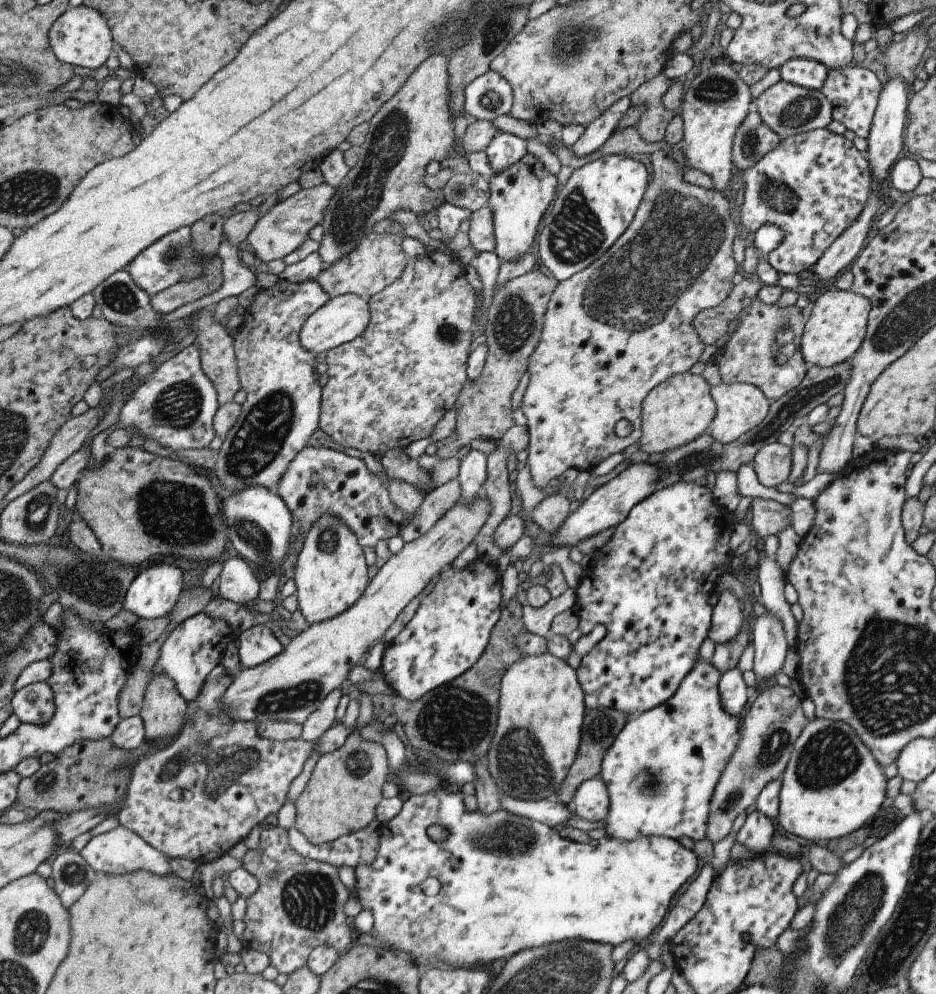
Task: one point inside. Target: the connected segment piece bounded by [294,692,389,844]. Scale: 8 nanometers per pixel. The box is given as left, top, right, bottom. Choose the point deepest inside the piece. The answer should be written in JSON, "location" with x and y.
{"location":[344,788]}

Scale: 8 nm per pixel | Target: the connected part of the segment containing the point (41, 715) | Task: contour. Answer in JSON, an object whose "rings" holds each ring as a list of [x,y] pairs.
{"rings":[[[45,681],[30,683],[14,692],[10,705],[20,723],[40,725],[52,715],[51,689]]]}

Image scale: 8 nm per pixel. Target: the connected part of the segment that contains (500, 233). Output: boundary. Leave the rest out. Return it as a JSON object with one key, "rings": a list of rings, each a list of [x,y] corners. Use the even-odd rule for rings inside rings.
{"rings":[[[484,151],[472,152],[466,156],[469,169],[485,176],[490,186],[486,205],[491,208],[494,238],[492,250],[500,261],[518,261],[529,250],[541,216],[555,197],[557,187],[555,175],[548,173],[532,153],[521,156],[515,164],[503,168],[503,172],[493,172]]]}

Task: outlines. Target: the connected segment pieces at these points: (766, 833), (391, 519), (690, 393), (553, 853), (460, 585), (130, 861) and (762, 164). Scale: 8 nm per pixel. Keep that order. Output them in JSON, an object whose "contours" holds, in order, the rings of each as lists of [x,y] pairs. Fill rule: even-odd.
{"contours":[[[[757,809],[746,814],[746,818],[736,833],[737,842],[745,845],[752,857],[771,850],[773,834],[770,818],[764,817]]],[[[324,446],[304,447],[293,460],[287,464],[281,474],[275,492],[287,510],[291,512],[293,526],[299,534],[305,534],[311,524],[323,514],[329,512],[337,516],[349,530],[355,534],[361,547],[374,547],[377,540],[385,540],[398,535],[411,518],[405,518],[391,502],[377,480],[375,474],[368,472],[364,462],[359,458],[351,458],[339,450],[323,448]]],[[[685,371],[672,374],[655,385],[641,404],[641,436],[637,438],[639,450],[659,453],[679,448],[707,432],[716,406],[710,395],[710,387],[701,375]]],[[[445,784],[435,792],[425,792],[419,796],[410,796],[403,801],[401,811],[388,822],[380,823],[379,843],[377,844],[377,854],[373,862],[369,864],[359,864],[355,870],[355,892],[351,898],[359,902],[361,909],[367,908],[373,916],[372,939],[383,948],[392,953],[401,954],[406,959],[415,964],[419,973],[423,974],[429,968],[459,968],[462,967],[490,967],[492,962],[509,959],[517,952],[525,948],[539,947],[545,944],[563,942],[565,940],[585,940],[585,942],[597,942],[597,944],[609,944],[612,948],[626,940],[632,940],[633,944],[641,942],[647,936],[653,935],[653,930],[663,916],[667,914],[673,896],[682,884],[689,885],[687,880],[693,881],[697,870],[697,856],[694,852],[683,848],[680,844],[663,837],[643,837],[623,842],[617,838],[601,838],[599,844],[591,846],[588,843],[571,842],[565,838],[559,838],[558,832],[541,822],[519,818],[503,808],[491,812],[491,814],[481,814],[479,810],[469,812],[464,806],[462,793],[455,784]],[[430,825],[439,825],[447,830],[445,840],[433,842],[427,837],[426,829]]],[[[477,558],[463,570],[448,566],[441,572],[413,617],[385,646],[378,670],[395,695],[415,701],[475,665],[500,616],[500,578],[497,568]]],[[[121,825],[107,832],[91,837],[89,841],[78,851],[84,861],[94,872],[109,872],[109,874],[123,874],[131,870],[147,870],[153,874],[168,875],[172,873],[167,866],[167,855],[157,852],[149,846],[140,836],[123,828]]],[[[826,128],[779,139],[779,144],[761,156],[761,160],[747,170],[736,171],[735,175],[737,189],[734,198],[740,212],[740,238],[748,241],[763,224],[775,224],[782,231],[782,242],[767,256],[767,263],[777,273],[797,275],[804,270],[811,270],[833,240],[857,220],[869,196],[868,162],[852,142]]]]}

